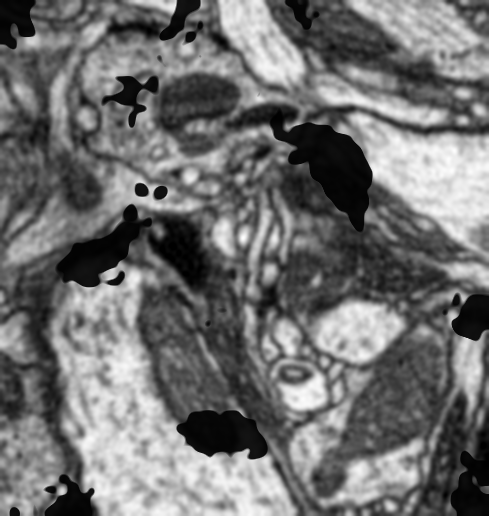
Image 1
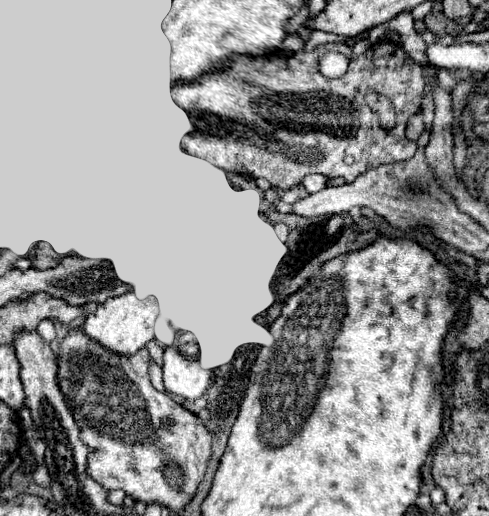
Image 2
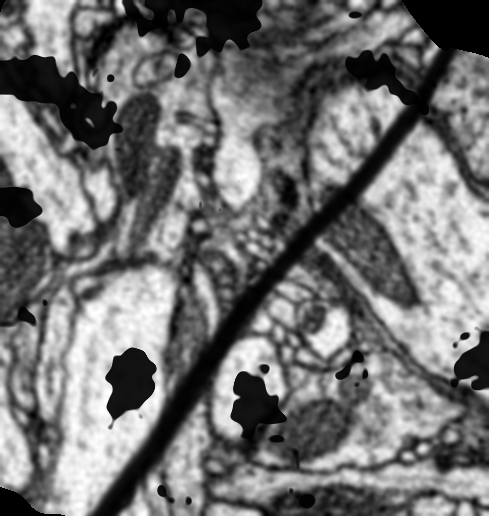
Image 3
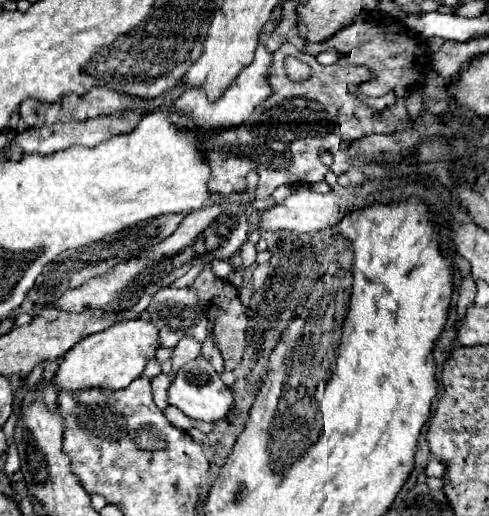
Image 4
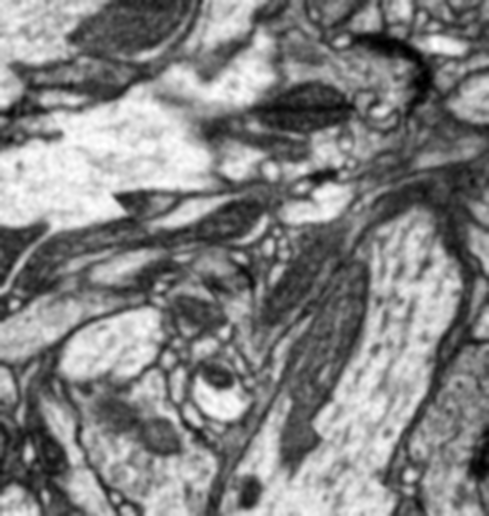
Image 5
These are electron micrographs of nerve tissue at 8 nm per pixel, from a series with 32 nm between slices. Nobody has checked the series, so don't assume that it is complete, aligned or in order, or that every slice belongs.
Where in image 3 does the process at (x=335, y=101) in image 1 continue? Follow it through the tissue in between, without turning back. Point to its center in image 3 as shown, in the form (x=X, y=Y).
(x=151, y=155)

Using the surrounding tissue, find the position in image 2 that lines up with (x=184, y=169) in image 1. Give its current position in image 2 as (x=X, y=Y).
(x=321, y=177)

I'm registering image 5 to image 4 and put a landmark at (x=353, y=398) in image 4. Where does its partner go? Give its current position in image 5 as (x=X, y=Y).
(x=344, y=416)

